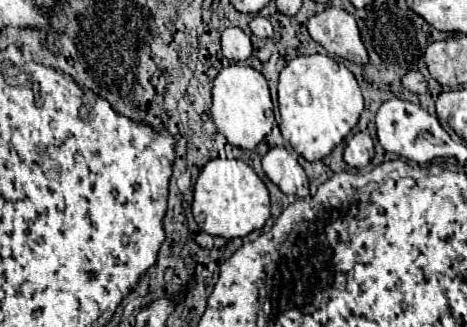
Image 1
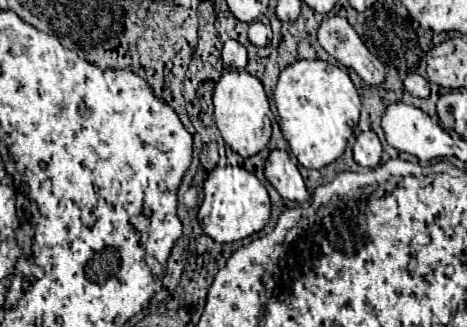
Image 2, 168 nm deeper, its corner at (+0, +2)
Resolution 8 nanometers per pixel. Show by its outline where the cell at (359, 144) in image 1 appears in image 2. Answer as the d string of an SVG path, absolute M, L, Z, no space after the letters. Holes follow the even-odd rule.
M373 131L361 133L353 145L353 157L361 167L377 167L381 161L381 153L381 141Z

